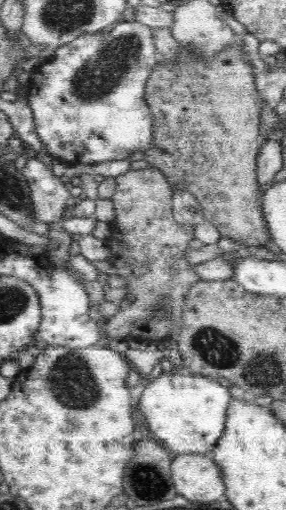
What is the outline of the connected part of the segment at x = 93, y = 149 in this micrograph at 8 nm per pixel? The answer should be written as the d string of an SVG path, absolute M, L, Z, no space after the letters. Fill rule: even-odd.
M126 18L119 23L114 24L108 30L104 30L101 34L86 33L75 38L70 44L64 44L55 50L55 57L46 63L31 65L32 76L28 83L27 101L32 109L34 125L36 125L36 133L40 142L46 145L46 150L53 157L62 159L72 164L97 165L106 161L124 160L129 158L131 152L142 151L150 148L153 144L154 136L152 125L153 118L149 106L145 101L146 81L151 77L154 64L162 58L153 43L153 29L141 22Z

